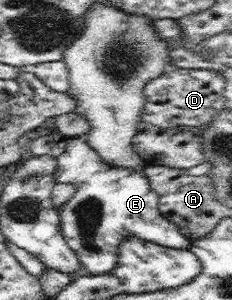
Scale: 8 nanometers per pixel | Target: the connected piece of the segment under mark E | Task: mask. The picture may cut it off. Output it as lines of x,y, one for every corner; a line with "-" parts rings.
68,138
66,148
56,157
56,182
74,184
76,192
64,205
60,213
62,234
66,244
74,250
82,265
86,266
91,275
110,272
118,264
120,243
130,237
138,237
144,241
172,249
189,249
191,242
182,231
158,208
159,196
150,186
148,178
142,172
112,168
100,160
100,155
82,138

